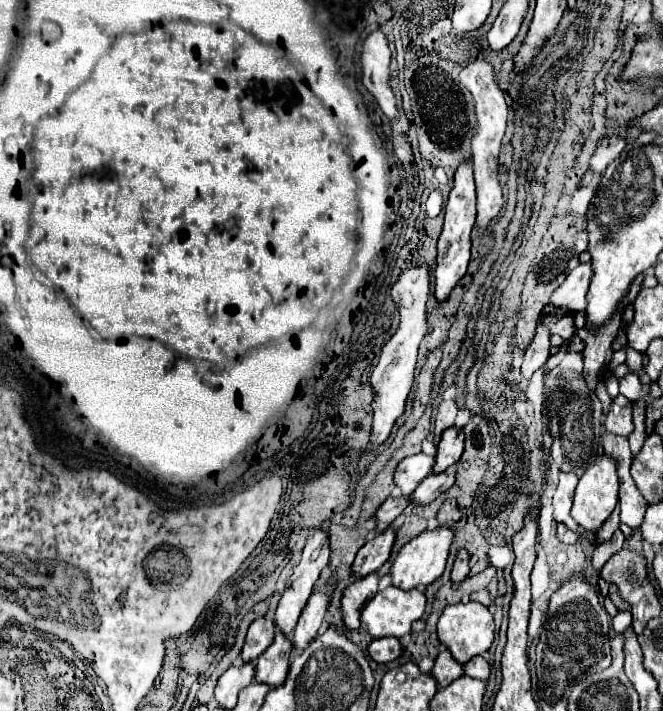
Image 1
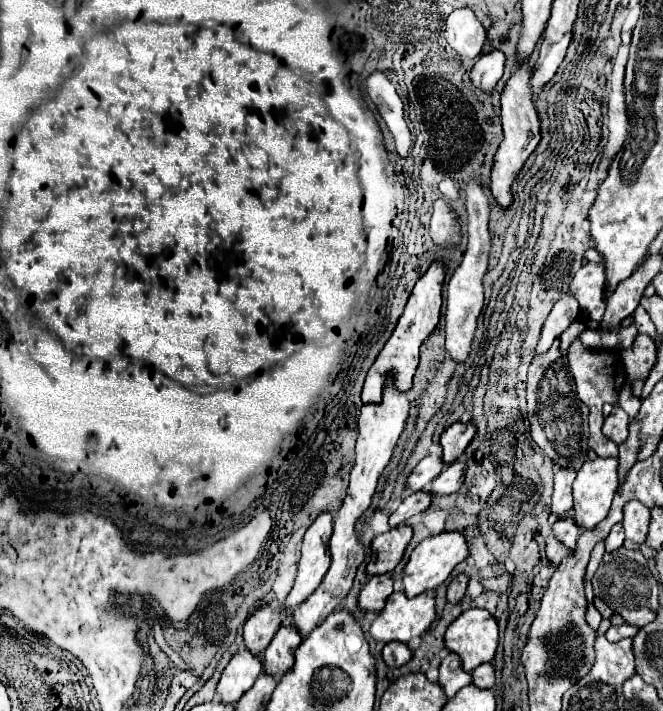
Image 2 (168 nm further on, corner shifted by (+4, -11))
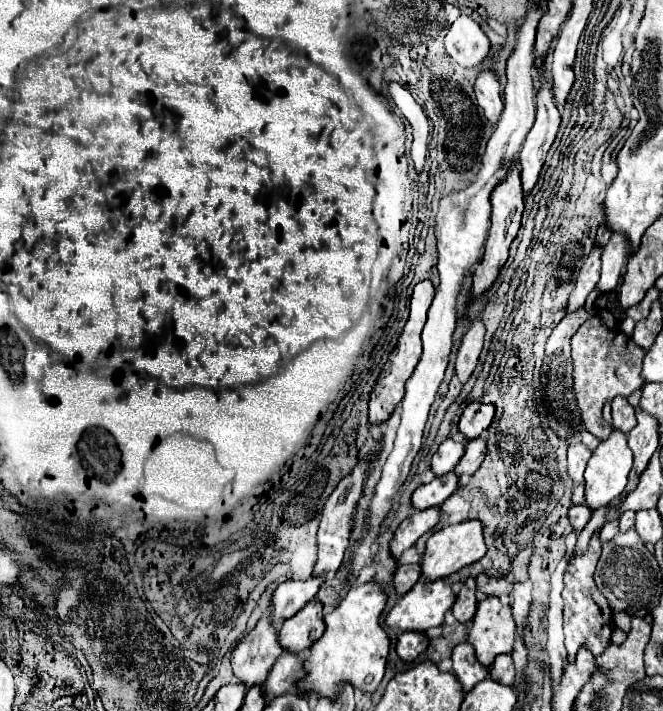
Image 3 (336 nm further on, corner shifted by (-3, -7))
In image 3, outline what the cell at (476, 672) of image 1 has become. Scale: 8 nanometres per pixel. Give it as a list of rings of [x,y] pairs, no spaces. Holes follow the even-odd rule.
[[[499,655],[499,657],[495,657],[493,665],[489,667],[489,677],[495,679],[495,681],[499,681],[499,683],[513,685],[513,681],[515,681],[515,667],[513,667],[511,655]]]

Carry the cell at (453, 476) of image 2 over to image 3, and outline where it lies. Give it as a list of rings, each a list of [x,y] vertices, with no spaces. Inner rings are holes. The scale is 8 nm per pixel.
[[[477,437],[477,439],[469,441],[467,447],[465,447],[463,459],[461,459],[461,461],[457,463],[457,467],[455,467],[455,473],[457,473],[459,477],[461,477],[461,475],[473,475],[473,473],[479,469],[485,453],[487,453],[487,445],[485,445],[485,439],[483,439],[483,437]]]

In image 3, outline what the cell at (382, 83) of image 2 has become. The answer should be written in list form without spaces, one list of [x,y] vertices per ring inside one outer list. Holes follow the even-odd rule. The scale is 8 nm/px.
[[[391,81],[387,85],[387,95],[391,97],[393,105],[397,107],[399,115],[411,125],[411,133],[413,133],[413,141],[411,141],[411,159],[415,163],[415,169],[421,171],[423,163],[425,163],[425,151],[427,151],[427,137],[429,137],[429,119],[423,111],[423,107],[411,97],[411,93]]]

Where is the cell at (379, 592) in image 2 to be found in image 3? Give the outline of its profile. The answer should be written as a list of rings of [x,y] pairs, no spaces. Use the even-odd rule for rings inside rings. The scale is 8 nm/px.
[[[419,563],[415,565],[399,565],[395,575],[393,575],[393,587],[397,591],[397,595],[405,595],[421,577],[421,567]]]

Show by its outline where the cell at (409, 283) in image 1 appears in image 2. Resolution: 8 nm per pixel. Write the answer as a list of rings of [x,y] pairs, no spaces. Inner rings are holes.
[[[388,381],[384,395],[382,395],[382,403],[380,405],[364,405],[362,413],[358,417],[358,441],[356,441],[356,465],[352,467],[350,473],[350,487],[348,487],[348,495],[334,519],[334,533],[330,537],[330,553],[332,553],[332,565],[326,573],[326,577],[322,579],[322,583],[318,585],[318,589],[304,601],[300,603],[300,607],[294,609],[294,623],[300,627],[302,637],[306,637],[312,629],[316,629],[338,605],[340,601],[346,597],[346,593],[352,587],[354,575],[358,565],[364,561],[366,551],[364,545],[358,539],[356,533],[356,521],[360,519],[360,515],[370,507],[372,503],[372,495],[376,491],[378,485],[378,477],[382,475],[384,467],[388,465],[392,451],[396,447],[396,441],[404,429],[406,417],[408,417],[408,409],[410,403],[406,399],[406,393],[398,393],[396,387],[392,385],[392,381]]]

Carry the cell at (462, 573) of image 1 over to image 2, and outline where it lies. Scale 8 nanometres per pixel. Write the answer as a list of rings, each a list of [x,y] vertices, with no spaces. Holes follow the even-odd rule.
[[[458,575],[448,585],[448,603],[460,603],[464,593],[466,593],[466,585],[468,585],[468,577],[466,575]]]

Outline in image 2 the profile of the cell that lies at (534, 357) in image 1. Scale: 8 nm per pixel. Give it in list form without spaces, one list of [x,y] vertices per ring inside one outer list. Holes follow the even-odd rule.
[[[566,293],[552,309],[552,313],[548,315],[544,327],[542,327],[542,333],[540,333],[540,341],[538,341],[538,347],[536,347],[536,353],[546,353],[552,345],[552,341],[556,337],[560,337],[568,327],[570,323],[578,317],[578,301]]]

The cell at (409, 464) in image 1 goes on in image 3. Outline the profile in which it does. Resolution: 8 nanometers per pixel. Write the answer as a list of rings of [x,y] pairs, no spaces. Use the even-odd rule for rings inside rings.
[[[447,439],[445,443],[439,445],[437,453],[433,455],[433,459],[431,459],[431,471],[437,477],[441,477],[445,473],[451,473],[455,469],[455,465],[459,463],[459,459],[463,457],[463,453],[465,453],[465,445],[463,443]]]

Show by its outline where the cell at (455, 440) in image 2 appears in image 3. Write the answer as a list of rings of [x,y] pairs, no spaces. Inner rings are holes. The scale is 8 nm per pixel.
[[[469,403],[461,415],[459,431],[465,435],[467,441],[477,439],[489,425],[495,415],[495,407],[491,403]]]

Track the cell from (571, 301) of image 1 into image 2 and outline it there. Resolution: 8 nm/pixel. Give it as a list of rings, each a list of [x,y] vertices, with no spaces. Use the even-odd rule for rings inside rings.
[[[586,263],[578,269],[578,273],[572,277],[570,283],[570,291],[576,295],[580,309],[584,309],[588,313],[590,319],[602,323],[602,315],[604,315],[604,283],[606,283],[606,275],[604,275],[604,267],[600,263]]]

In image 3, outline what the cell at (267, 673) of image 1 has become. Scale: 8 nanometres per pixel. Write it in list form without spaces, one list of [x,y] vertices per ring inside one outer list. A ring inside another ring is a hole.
[[[317,601],[307,603],[297,615],[287,619],[279,631],[279,643],[285,651],[305,653],[319,635],[323,635],[323,613]]]

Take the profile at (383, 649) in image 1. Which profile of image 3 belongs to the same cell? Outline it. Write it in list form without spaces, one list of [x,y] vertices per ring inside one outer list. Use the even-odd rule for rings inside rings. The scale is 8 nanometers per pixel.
[[[415,631],[401,633],[397,639],[397,655],[403,661],[413,661],[427,649],[427,643],[429,639],[425,633],[415,633]]]

